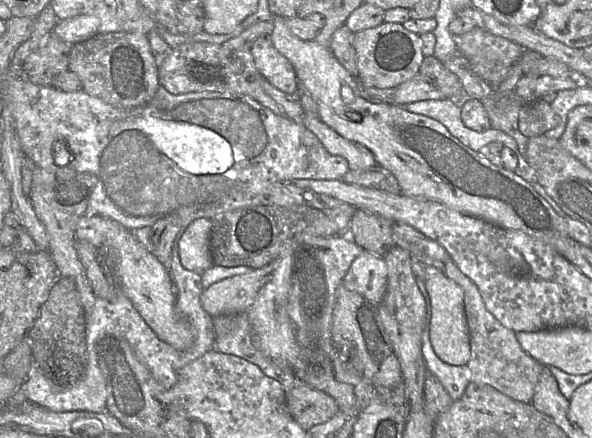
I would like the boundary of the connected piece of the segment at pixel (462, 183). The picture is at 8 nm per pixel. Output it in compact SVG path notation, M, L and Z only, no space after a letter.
M273 16L274 29L270 36L276 49L293 65L300 86L306 89L316 102L319 117L345 139L369 149L377 163L397 178L401 194L433 200L452 210L484 219L500 227L524 232L550 244L554 249L555 240L569 236L562 217L523 178L502 166L493 165L432 118L408 112L403 106L382 102L374 104L364 99L360 95L357 78L339 63L330 48L314 40L300 39L290 31L287 20L288 18L282 16Z

